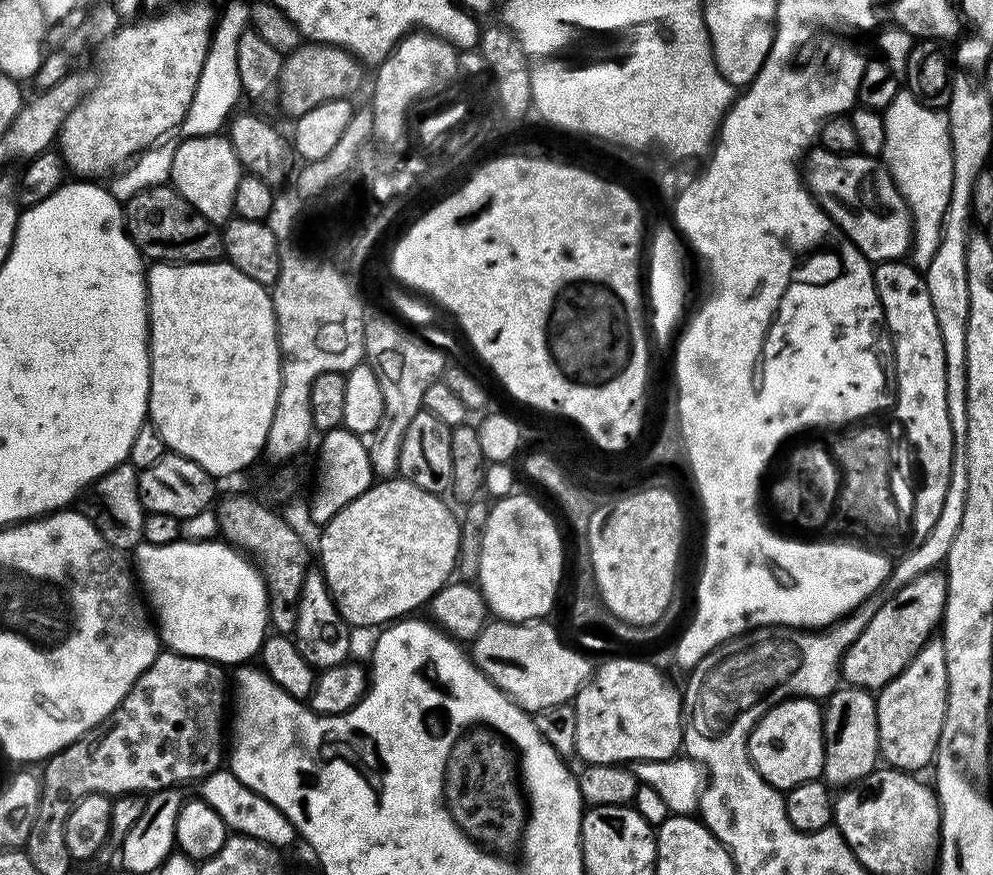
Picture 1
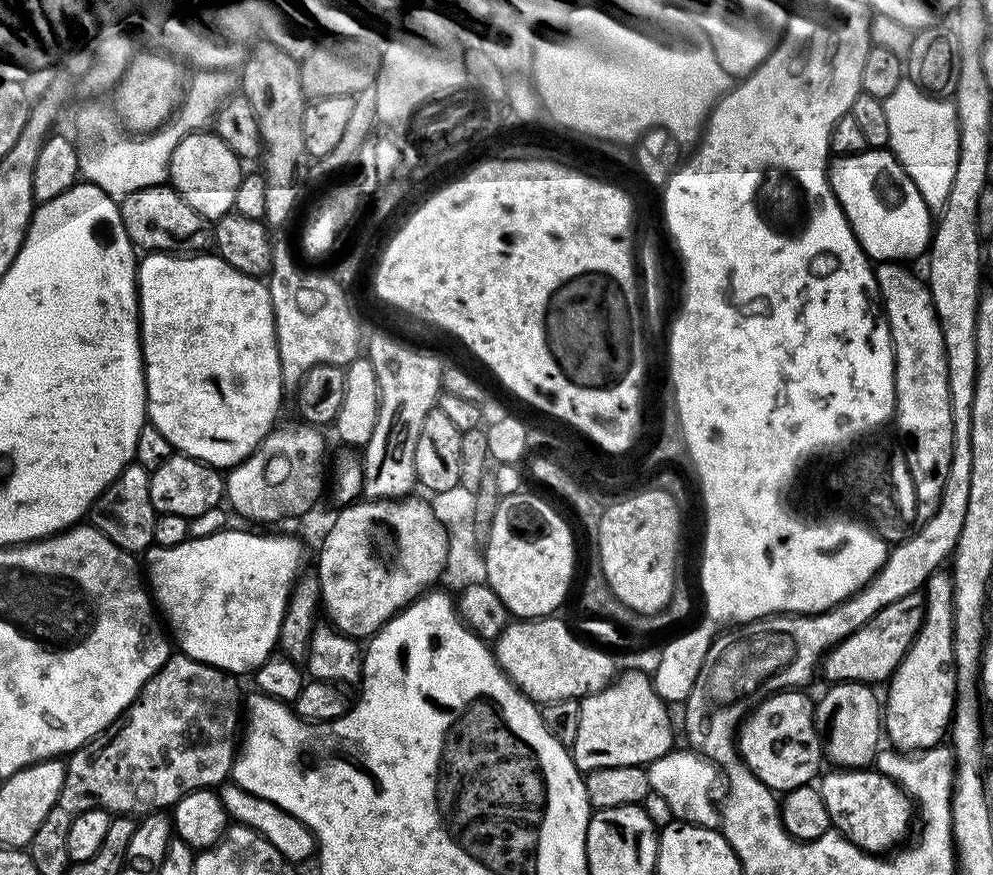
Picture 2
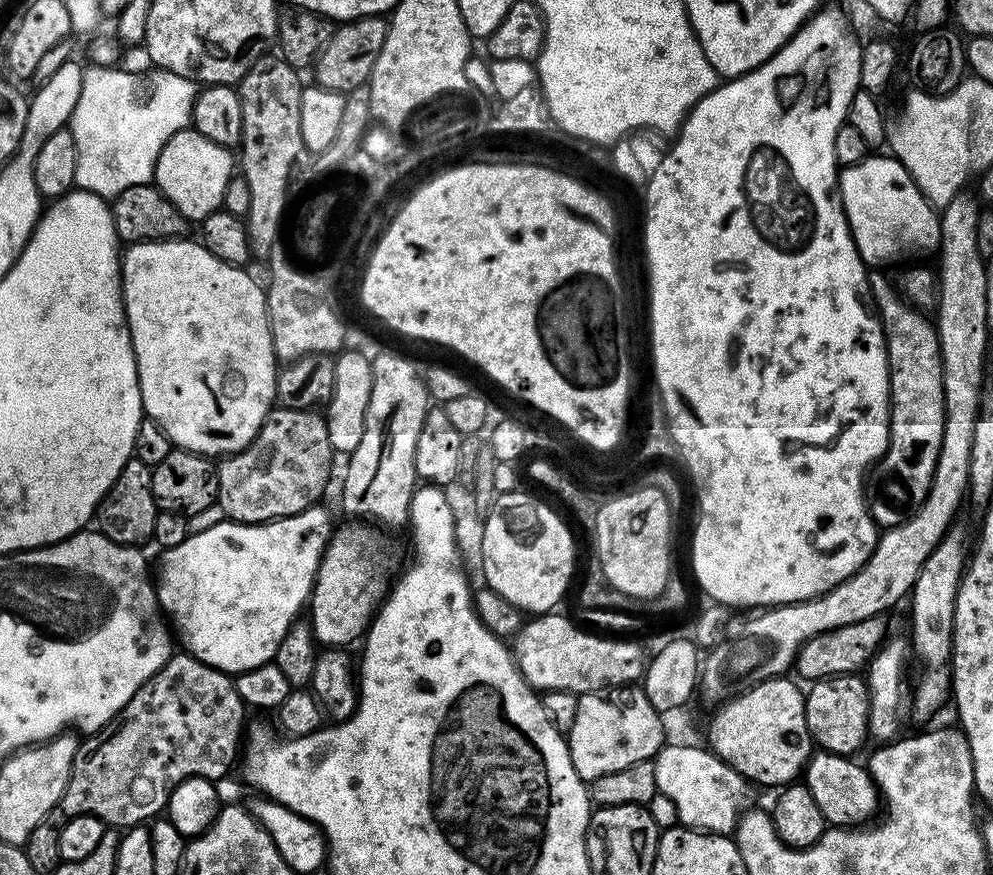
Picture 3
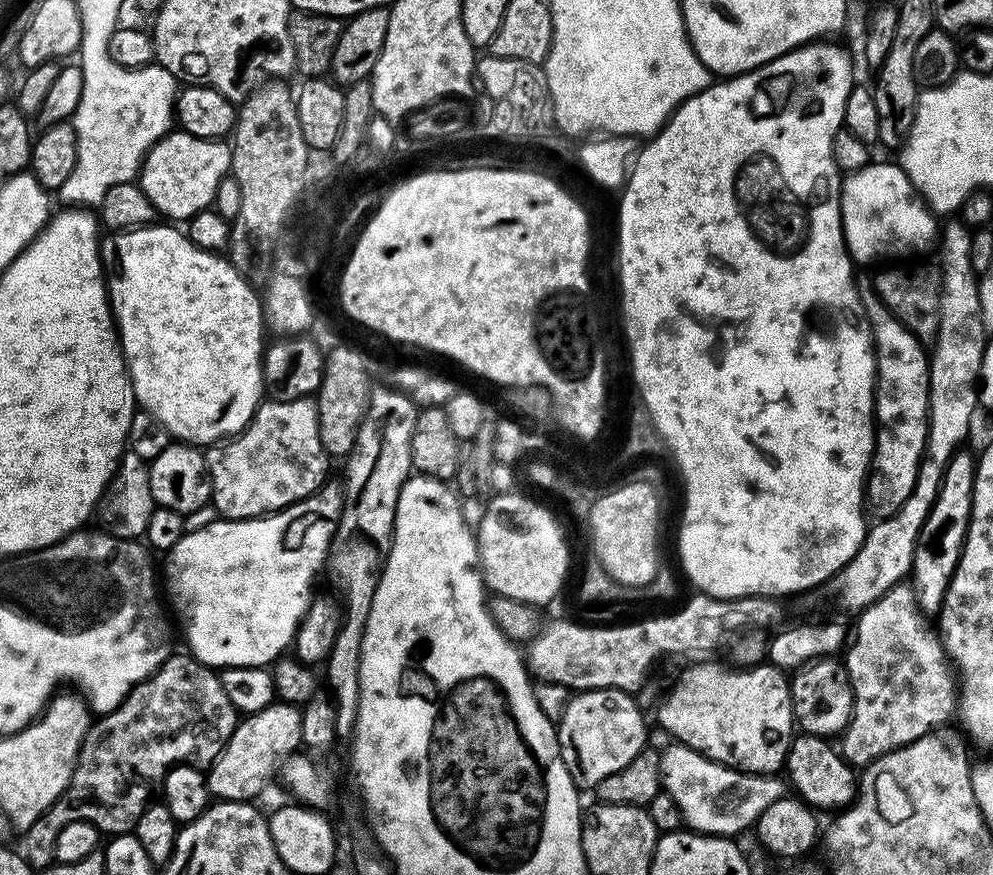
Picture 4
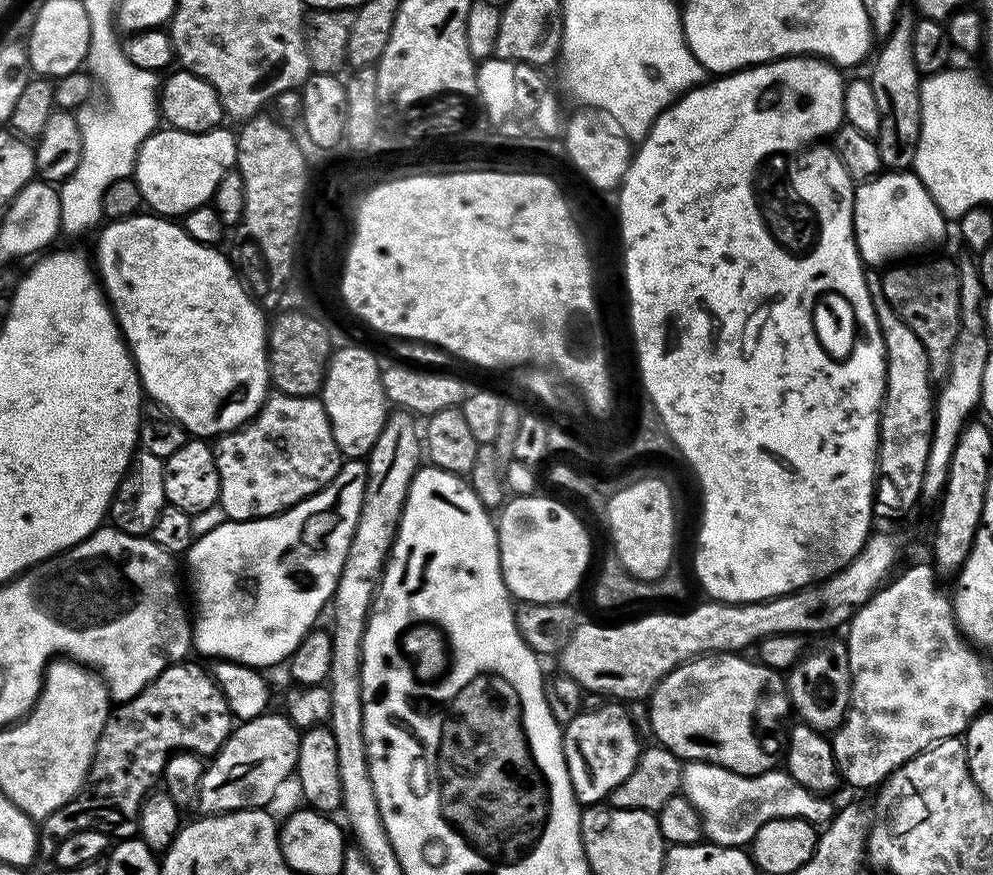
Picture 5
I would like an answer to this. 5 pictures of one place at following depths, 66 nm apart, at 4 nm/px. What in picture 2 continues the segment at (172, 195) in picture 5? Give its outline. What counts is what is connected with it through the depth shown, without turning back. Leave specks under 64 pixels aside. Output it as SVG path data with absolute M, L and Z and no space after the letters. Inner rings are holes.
M212 130L191 131L181 139L169 160L168 180L178 195L209 222L233 211L242 175L242 161Z

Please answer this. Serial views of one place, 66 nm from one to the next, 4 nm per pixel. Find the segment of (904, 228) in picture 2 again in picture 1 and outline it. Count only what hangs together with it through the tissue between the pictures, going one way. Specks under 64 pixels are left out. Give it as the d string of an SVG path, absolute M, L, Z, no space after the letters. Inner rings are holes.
M813 147L807 153L802 164L802 175L807 183L809 192L816 197L816 201L824 209L825 214L835 224L839 224L845 236L856 245L856 249L869 262L899 260L907 257L910 252L910 245L914 240L912 214L908 211L908 204L904 201L904 195L896 189L896 183L888 170L888 165L874 156L863 154L843 156L840 152L831 152L828 148L820 147Z

